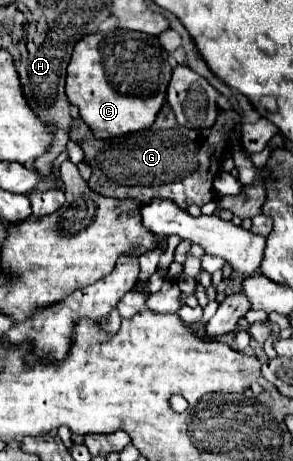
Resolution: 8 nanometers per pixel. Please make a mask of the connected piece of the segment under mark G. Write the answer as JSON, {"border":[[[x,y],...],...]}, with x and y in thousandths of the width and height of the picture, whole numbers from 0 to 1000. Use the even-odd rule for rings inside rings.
{"border":[[[563,228],[549,236],[549,245],[536,249],[529,267],[495,280],[495,284],[468,284],[406,302],[365,302],[365,306],[338,306],[317,297],[317,289],[304,284],[304,275],[290,271],[290,262],[276,262],[270,254],[249,267],[242,280],[242,306],[256,306],[283,332],[290,332],[290,354],[304,354],[317,362],[317,380],[304,388],[304,406],[331,410],[338,423],[358,427],[399,427],[399,432],[474,432],[488,440],[509,440],[515,432],[584,432],[597,445],[611,445],[618,453],[638,453],[645,445],[672,445],[693,449],[700,440],[727,436],[727,388],[747,375],[747,345],[761,345],[761,336],[782,323],[782,293],[795,280],[823,275],[823,249],[802,241],[747,241],[741,267],[720,280],[638,280],[625,271],[611,271],[597,262],[597,249],[584,241],[577,228]]]}

